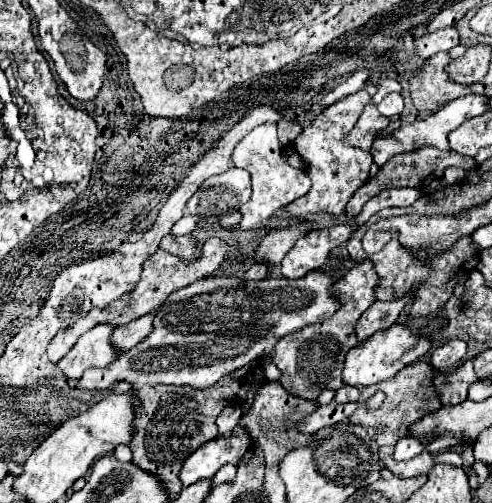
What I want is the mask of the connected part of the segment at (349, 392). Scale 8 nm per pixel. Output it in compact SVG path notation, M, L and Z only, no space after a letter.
M343 384L343 386L337 390L337 394L335 394L335 402L339 402L339 404L343 404L343 402L357 402L359 396L361 396L361 394L359 394L359 388Z

